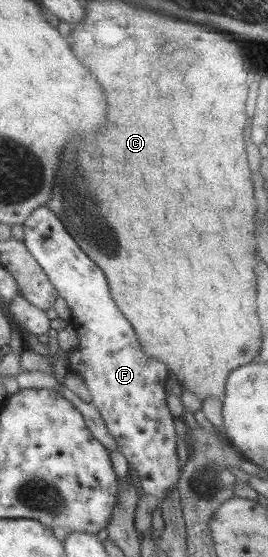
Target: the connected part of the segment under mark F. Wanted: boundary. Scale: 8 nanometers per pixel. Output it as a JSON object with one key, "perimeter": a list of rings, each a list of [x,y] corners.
{"perimeter":[[[39,206],[29,212],[22,224],[22,243],[71,309],[70,323],[78,334],[76,346],[66,352],[57,350],[51,357],[53,360],[64,357],[66,370],[81,376],[91,396],[91,406],[101,416],[128,466],[137,472],[143,494],[165,501],[180,474],[175,422],[166,404],[165,382],[169,372],[165,364],[141,350],[131,324],[121,316],[109,294],[103,272],[77,246],[53,211]]]}

